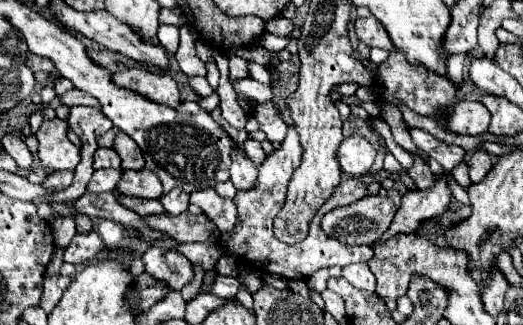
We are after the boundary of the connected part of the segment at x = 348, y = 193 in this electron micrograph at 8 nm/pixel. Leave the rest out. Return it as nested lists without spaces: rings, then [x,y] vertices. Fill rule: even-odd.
[[[288,128],[288,134],[282,142],[282,148],[274,150],[266,158],[266,162],[258,168],[258,180],[256,180],[254,188],[236,192],[234,204],[236,204],[236,210],[238,210],[238,220],[234,224],[234,230],[226,232],[226,238],[224,238],[224,234],[220,234],[220,240],[226,240],[226,252],[238,256],[242,262],[246,262],[246,266],[256,268],[256,272],[280,274],[288,280],[304,280],[304,278],[312,276],[314,272],[318,272],[322,268],[332,268],[332,266],[344,268],[352,262],[366,264],[374,256],[374,250],[370,246],[340,244],[338,240],[328,238],[320,228],[320,220],[322,220],[324,212],[328,212],[336,206],[352,204],[352,202],[356,202],[356,200],[360,200],[368,194],[368,184],[364,180],[358,180],[358,178],[346,178],[334,188],[334,194],[324,202],[324,206],[312,218],[308,236],[300,244],[284,244],[272,234],[272,220],[280,212],[280,206],[286,200],[288,182],[290,182],[292,172],[298,168],[300,158],[302,158],[302,146],[300,146],[300,140],[298,140],[298,132],[294,128]],[[240,252],[246,252],[246,254],[240,256]]]

